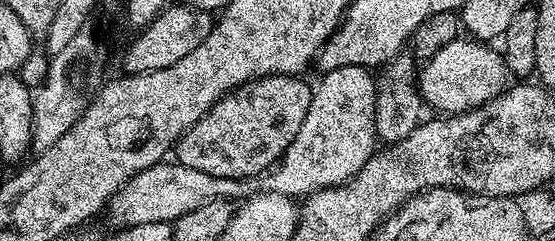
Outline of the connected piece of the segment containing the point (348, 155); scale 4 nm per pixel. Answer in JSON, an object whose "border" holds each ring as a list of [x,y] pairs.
{"border":[[[342,67],[326,72],[312,90],[309,113],[282,160],[262,176],[263,191],[306,197],[326,187],[348,183],[376,154],[375,98],[377,79],[368,68]]]}

